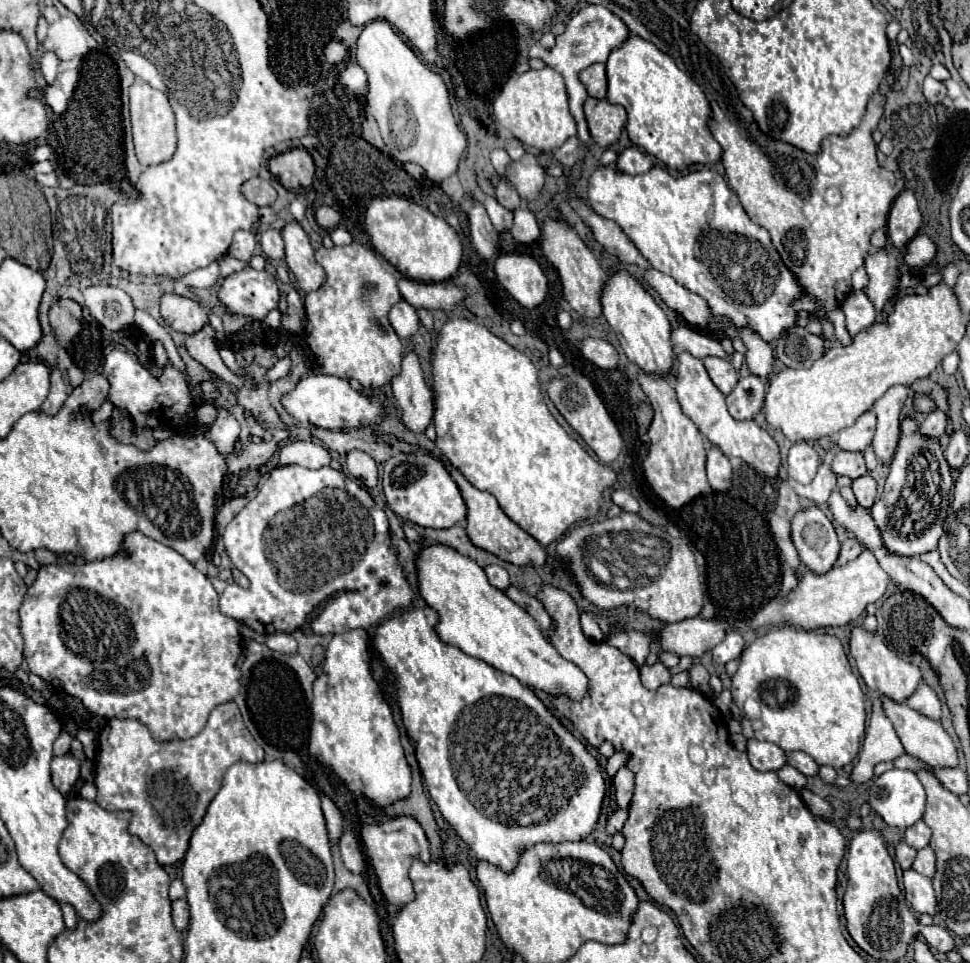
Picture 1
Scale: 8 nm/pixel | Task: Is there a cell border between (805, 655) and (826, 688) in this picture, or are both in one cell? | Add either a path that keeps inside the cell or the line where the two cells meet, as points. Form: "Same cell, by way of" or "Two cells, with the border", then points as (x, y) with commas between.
Same cell, by way of (820, 670)

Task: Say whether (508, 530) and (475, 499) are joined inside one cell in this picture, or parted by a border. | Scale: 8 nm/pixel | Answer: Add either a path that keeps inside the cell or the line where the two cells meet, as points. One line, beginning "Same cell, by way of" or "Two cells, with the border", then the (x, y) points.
Same cell, by way of (493, 511)

